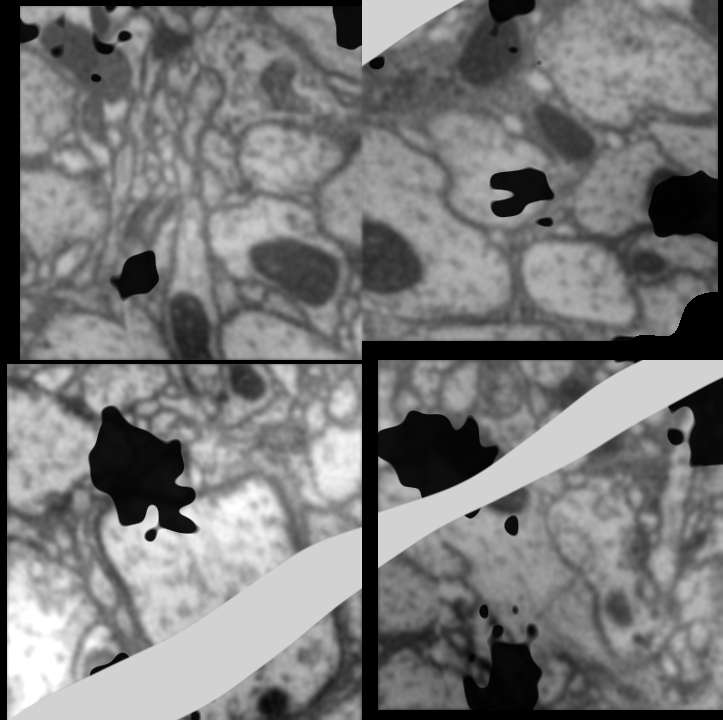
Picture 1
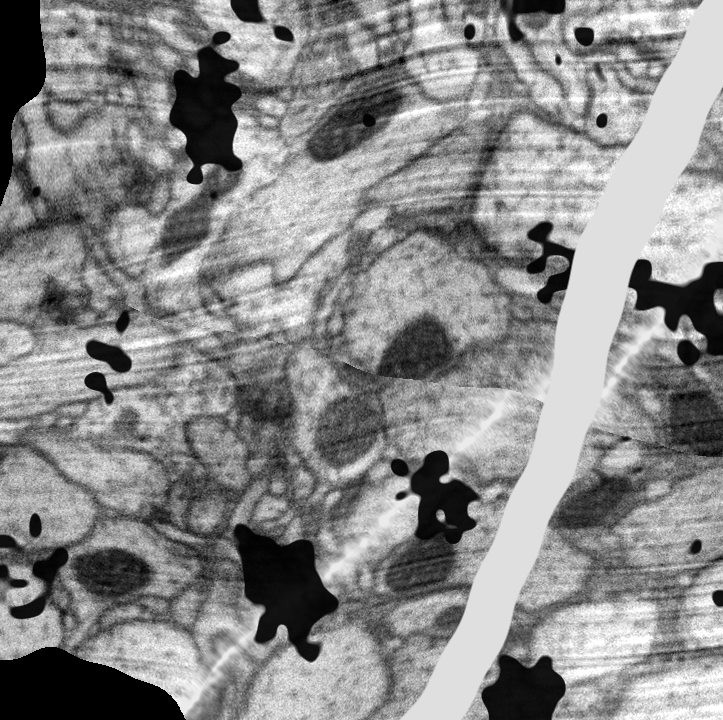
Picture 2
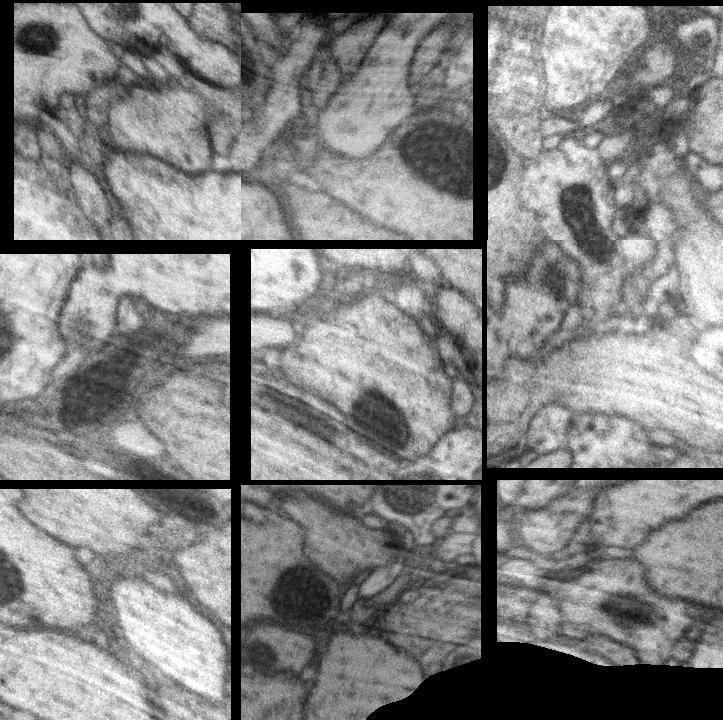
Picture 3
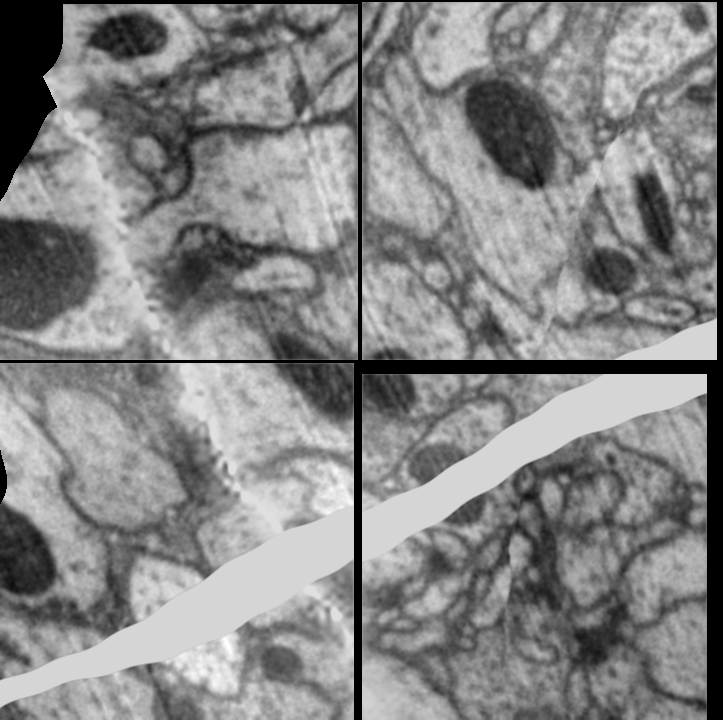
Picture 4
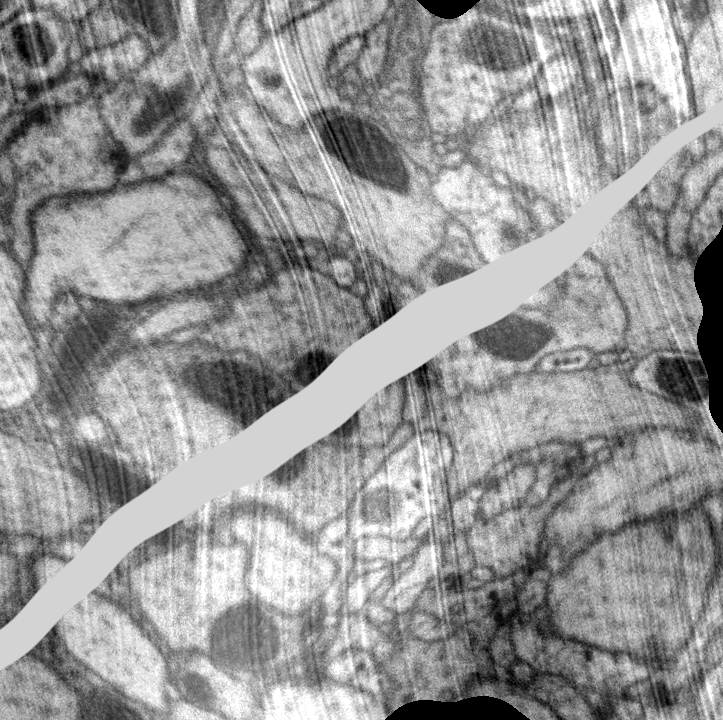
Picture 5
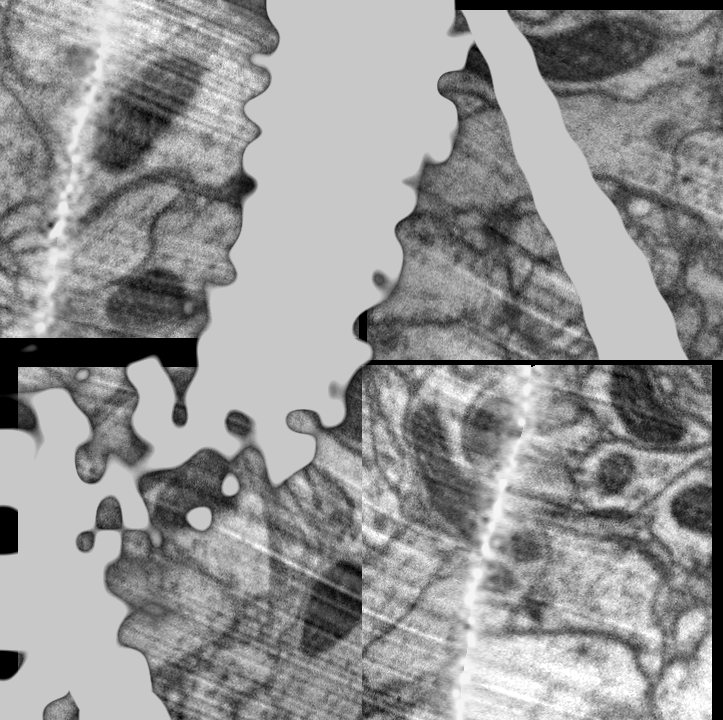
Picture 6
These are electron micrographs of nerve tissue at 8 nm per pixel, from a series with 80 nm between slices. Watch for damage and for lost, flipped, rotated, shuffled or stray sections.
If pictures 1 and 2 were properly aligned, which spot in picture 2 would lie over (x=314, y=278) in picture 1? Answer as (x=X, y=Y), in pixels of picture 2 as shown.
(x=95, y=579)

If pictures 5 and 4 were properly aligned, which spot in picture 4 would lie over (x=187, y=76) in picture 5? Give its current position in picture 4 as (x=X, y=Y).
(x=366, y=23)

